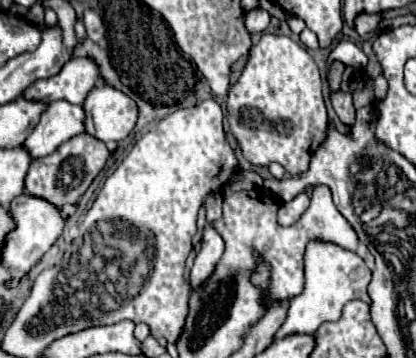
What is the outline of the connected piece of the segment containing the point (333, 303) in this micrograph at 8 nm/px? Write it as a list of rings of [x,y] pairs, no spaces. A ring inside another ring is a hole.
[[[310,242],[306,250],[306,286],[304,292],[290,300],[288,316],[284,324],[274,334],[274,340],[286,338],[290,334],[314,334],[322,322],[334,322],[340,318],[340,312],[346,302],[362,300],[370,304],[368,284],[372,272],[366,262],[348,250],[340,250],[340,246],[332,246],[326,242]]]

